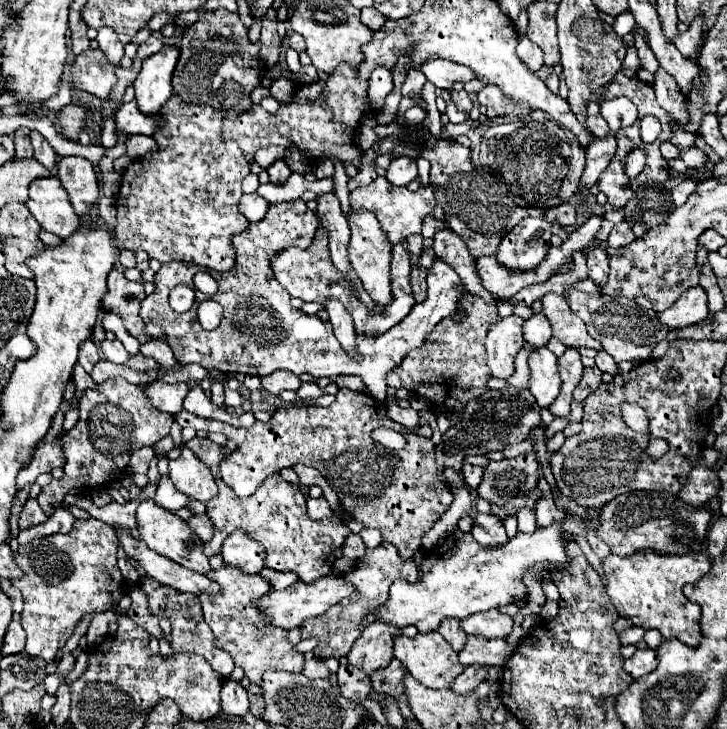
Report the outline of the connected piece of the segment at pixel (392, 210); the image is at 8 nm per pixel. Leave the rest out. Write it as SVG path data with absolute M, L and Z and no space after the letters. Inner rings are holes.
M381 176L377 180L373 180L369 186L357 188L349 194L349 200L353 204L355 210L369 210L377 216L381 228L387 232L391 244L401 242L403 238L415 234L421 230L421 222L425 216L431 214L433 206L435 206L435 198L433 198L433 186L421 186L417 192L409 192L407 188L397 188L393 184L389 184L387 180L381 182Z

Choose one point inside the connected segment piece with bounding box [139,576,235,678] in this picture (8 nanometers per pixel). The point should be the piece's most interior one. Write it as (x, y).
(189, 632)

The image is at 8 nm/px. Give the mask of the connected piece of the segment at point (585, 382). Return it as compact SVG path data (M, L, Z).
M585 368L581 382L579 382L577 390L573 392L573 400L585 402L585 398L589 394L593 394L593 390L597 390L597 386L601 386L601 370L599 368Z

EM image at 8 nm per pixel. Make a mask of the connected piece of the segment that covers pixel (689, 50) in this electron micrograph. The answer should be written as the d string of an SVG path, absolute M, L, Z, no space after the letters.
M697 14L693 24L689 26L689 30L685 34L681 34L677 40L673 40L677 50L689 60L699 60L701 42L703 42L703 26L705 26L705 16Z

